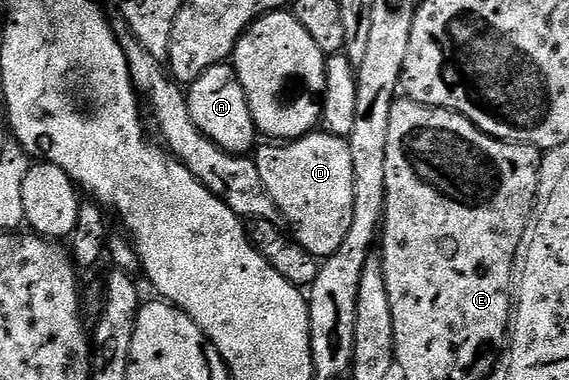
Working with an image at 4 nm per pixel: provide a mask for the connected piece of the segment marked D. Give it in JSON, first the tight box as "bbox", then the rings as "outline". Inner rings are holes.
{"bbox":[253,132,354,260],"outline":[[[311,132],[302,138],[286,140],[281,144],[266,145],[270,146],[257,147],[253,160],[256,168],[260,168],[260,180],[264,180],[264,188],[268,196],[276,204],[284,222],[286,218],[285,225],[289,233],[304,249],[312,252],[312,256],[316,256],[319,260],[331,258],[336,248],[344,244],[344,236],[348,236],[348,224],[352,224],[354,172],[349,141],[338,138],[334,134]]]}

